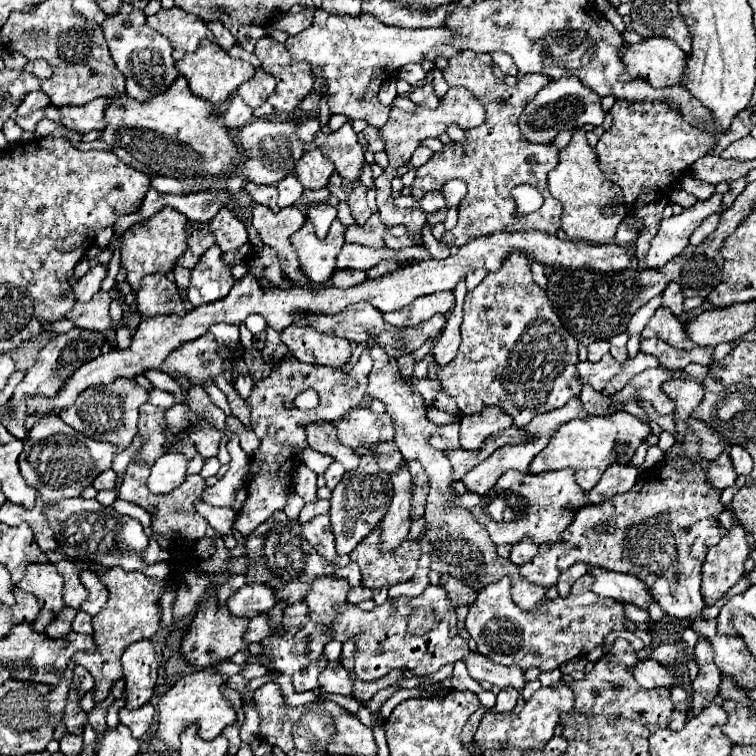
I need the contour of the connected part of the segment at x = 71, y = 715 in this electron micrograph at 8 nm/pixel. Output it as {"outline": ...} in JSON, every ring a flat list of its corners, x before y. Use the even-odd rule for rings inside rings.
{"outline":[[70,690,68,692,68,706,64,710,64,724,66,724,66,730,70,734,82,734,84,732,84,724,86,724,86,718,88,718,88,712,84,712,80,708,80,696,78,696,78,690]]}

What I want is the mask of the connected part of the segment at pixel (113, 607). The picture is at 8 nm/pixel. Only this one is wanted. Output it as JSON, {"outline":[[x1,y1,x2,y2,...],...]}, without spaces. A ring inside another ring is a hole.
{"outline":[[118,566,106,570,100,580,106,584,110,598,108,598,106,606,92,618,94,640,96,640,98,648,94,654,88,654,88,652,74,654,74,662,84,666,96,680,96,686,94,686,96,702,102,702,108,696,108,692,112,690,112,684,124,676,122,668,120,668,120,656,124,654,124,650,132,642,148,640,158,632,160,616,162,616,160,598,166,590,164,580,144,576,142,572,124,572]]}

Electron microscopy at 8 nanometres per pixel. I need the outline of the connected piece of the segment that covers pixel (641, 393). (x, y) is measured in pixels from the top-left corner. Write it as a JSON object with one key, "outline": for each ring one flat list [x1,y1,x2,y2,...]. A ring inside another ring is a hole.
{"outline":[[661,365,652,370,644,370,626,388,610,396,612,408,626,404,626,400,644,400,644,402,650,402,660,414,672,414,674,402,664,392,660,392,660,384,674,378,672,374,674,374,672,370]]}

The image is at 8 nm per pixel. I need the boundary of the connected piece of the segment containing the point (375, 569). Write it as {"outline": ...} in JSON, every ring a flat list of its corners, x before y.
{"outline":[[380,524,352,550,350,560,356,562,360,566,362,572,362,586,366,588,390,588,394,584,400,582,408,582,418,568,418,558,420,558,420,540,404,540,396,550,392,552,382,552,382,544,380,544]]}

